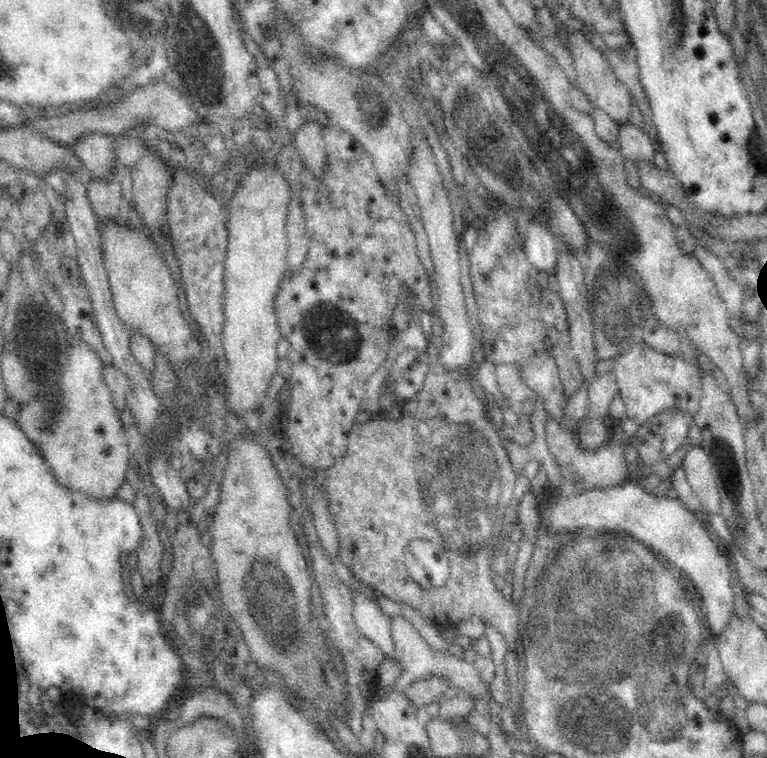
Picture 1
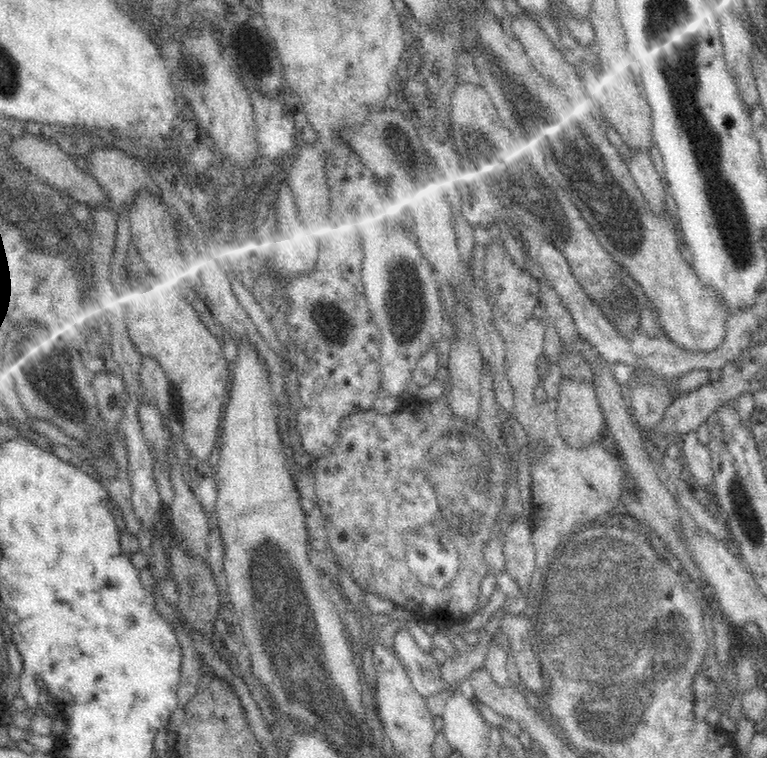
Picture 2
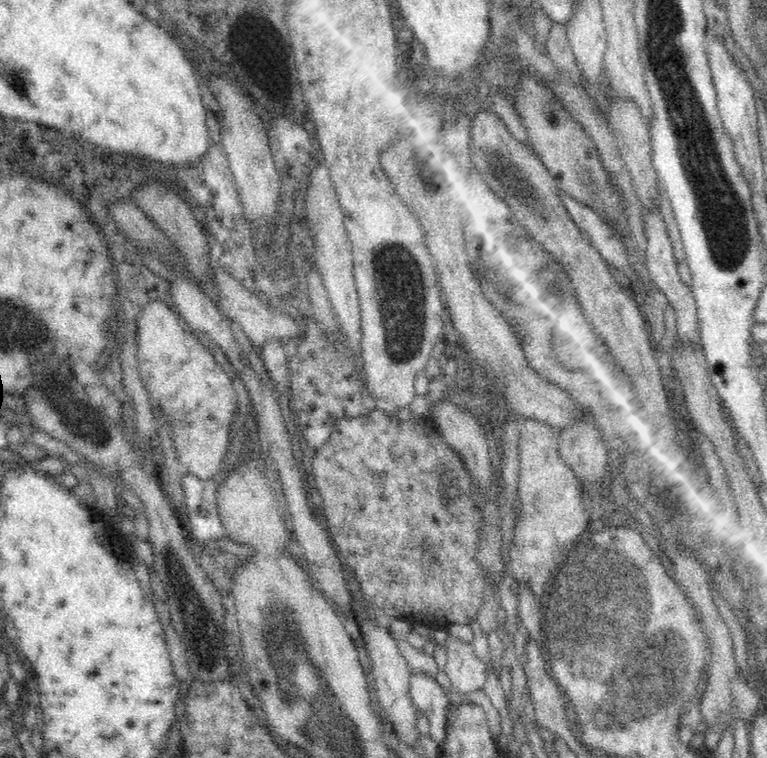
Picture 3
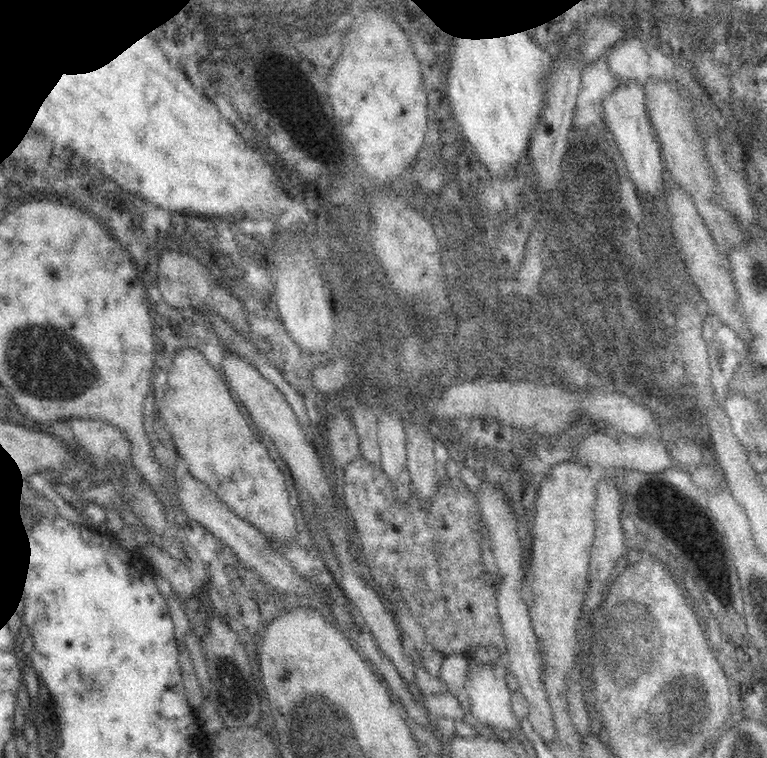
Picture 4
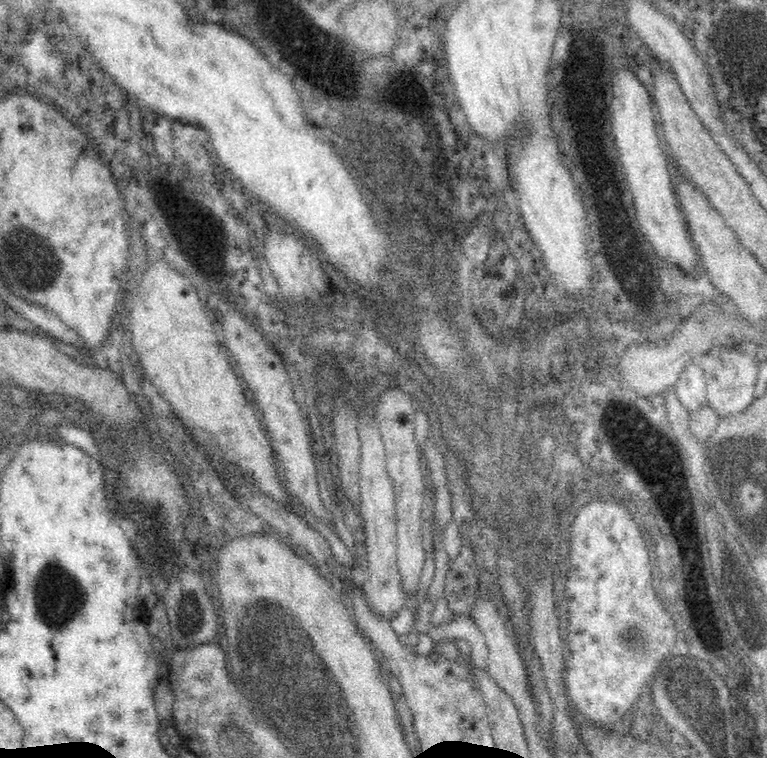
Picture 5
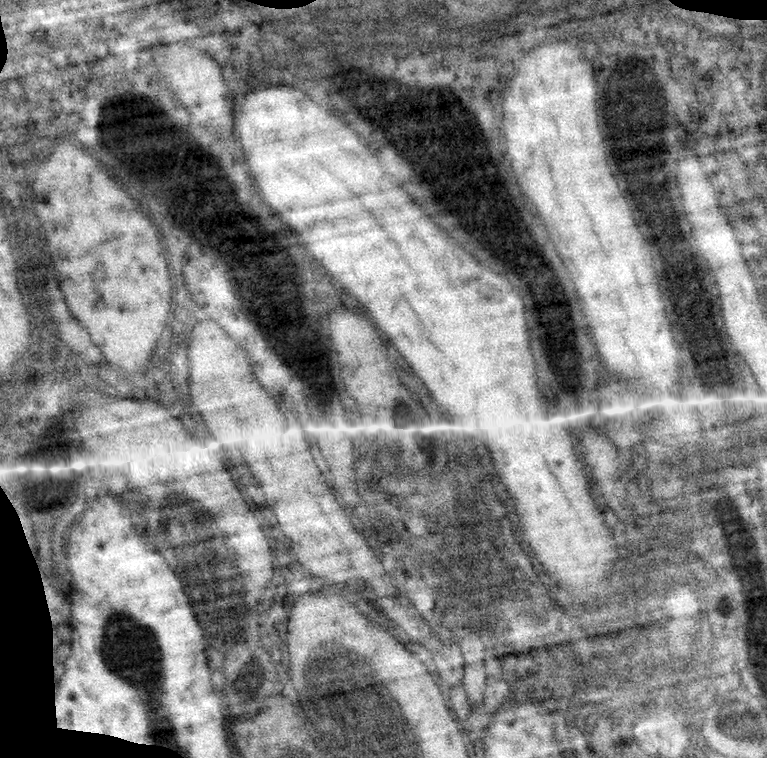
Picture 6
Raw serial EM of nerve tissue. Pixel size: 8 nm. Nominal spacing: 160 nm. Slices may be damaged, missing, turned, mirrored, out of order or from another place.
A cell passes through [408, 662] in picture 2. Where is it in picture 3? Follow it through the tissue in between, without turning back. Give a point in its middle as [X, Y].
[427, 696]

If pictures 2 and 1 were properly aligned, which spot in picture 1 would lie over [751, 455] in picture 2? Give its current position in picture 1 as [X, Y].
[746, 458]

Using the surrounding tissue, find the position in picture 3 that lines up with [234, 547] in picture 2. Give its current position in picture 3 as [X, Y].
[233, 555]

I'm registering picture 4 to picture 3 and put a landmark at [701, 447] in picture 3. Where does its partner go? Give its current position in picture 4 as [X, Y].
[737, 496]

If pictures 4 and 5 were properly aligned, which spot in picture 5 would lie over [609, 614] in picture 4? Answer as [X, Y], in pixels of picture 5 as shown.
[568, 542]

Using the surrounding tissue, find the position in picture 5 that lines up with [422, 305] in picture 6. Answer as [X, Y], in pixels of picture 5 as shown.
[372, 264]

